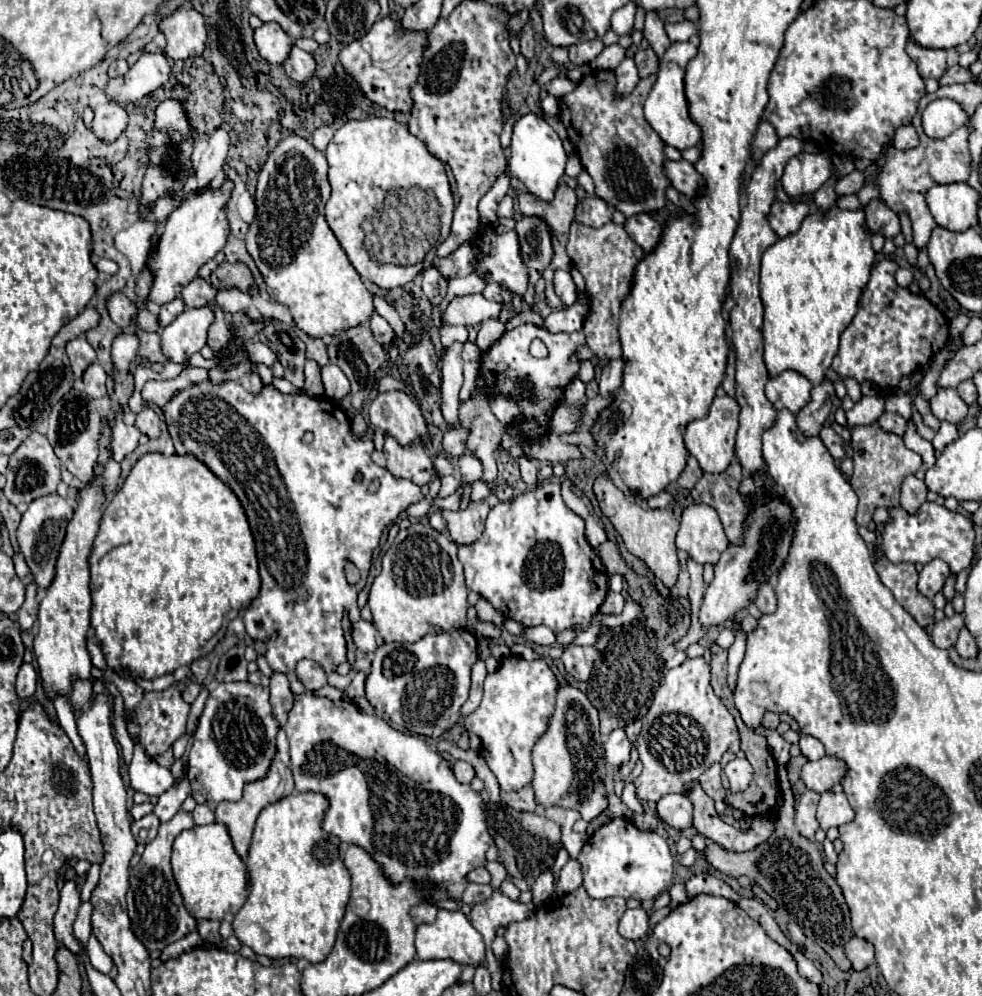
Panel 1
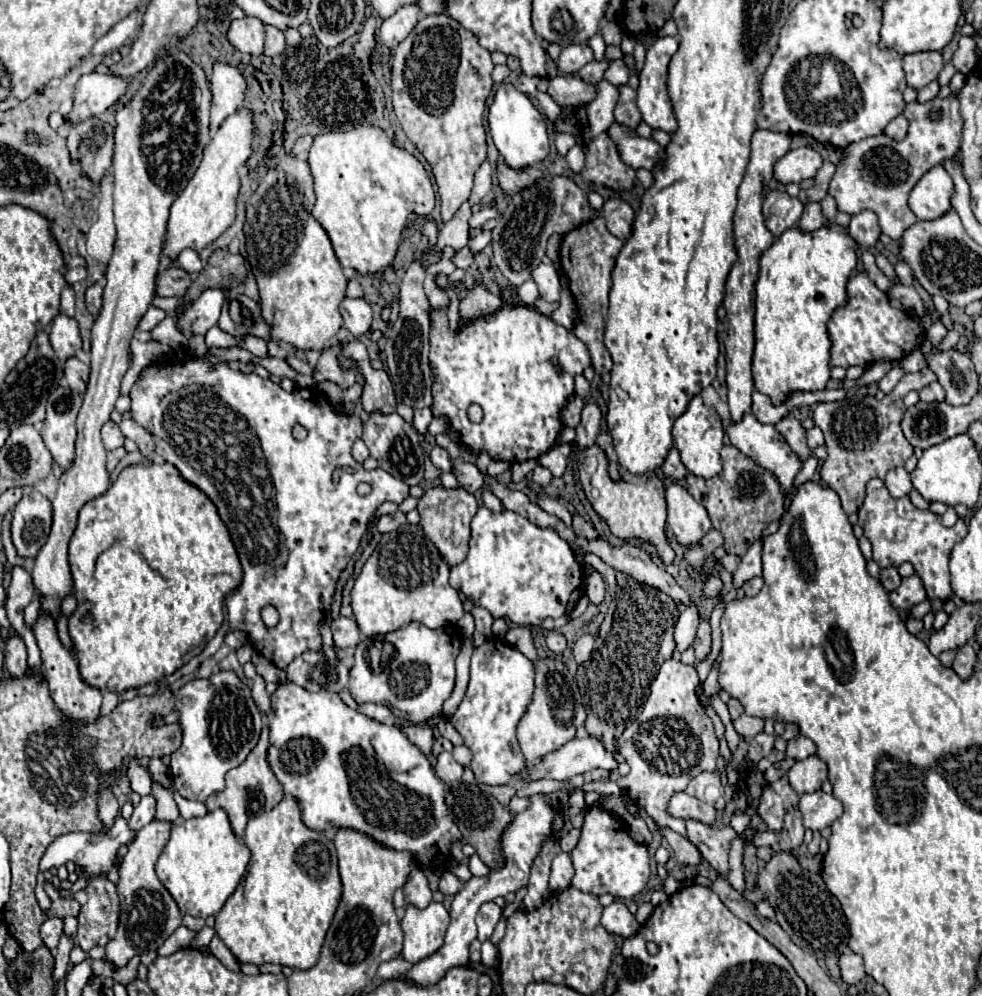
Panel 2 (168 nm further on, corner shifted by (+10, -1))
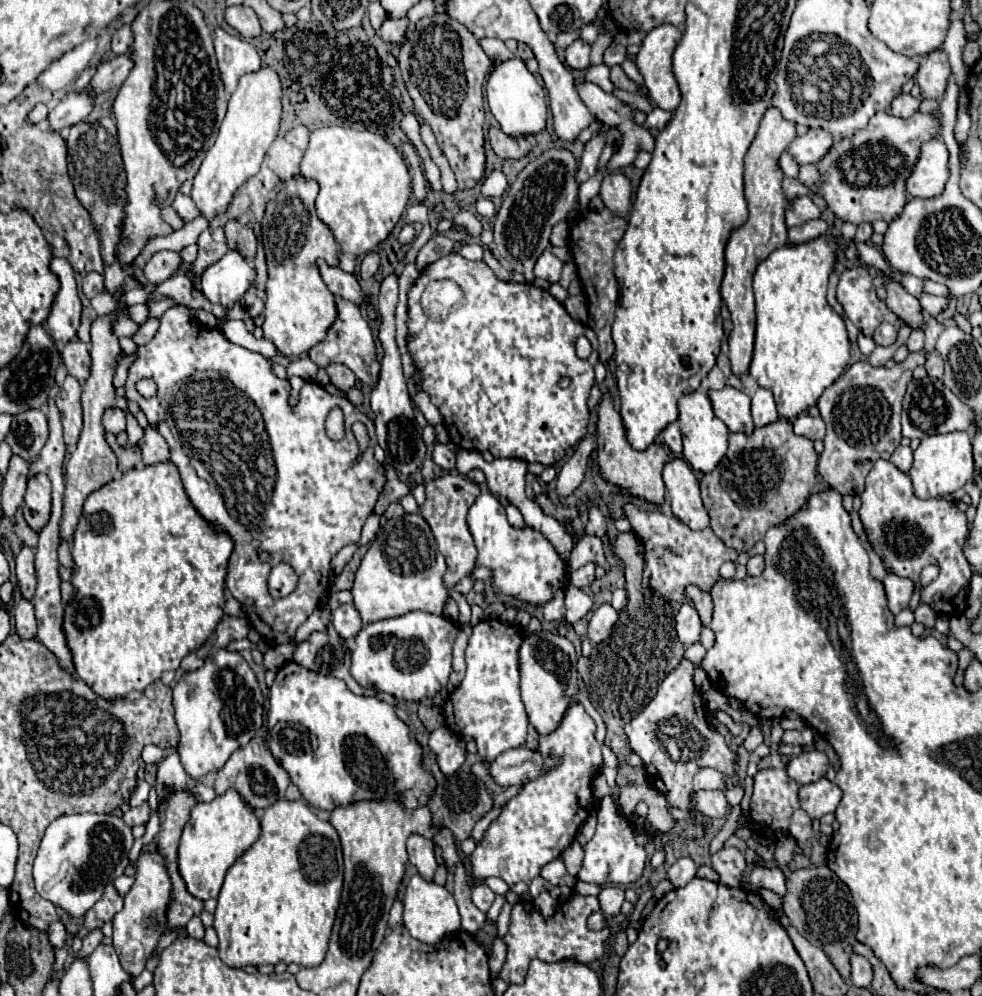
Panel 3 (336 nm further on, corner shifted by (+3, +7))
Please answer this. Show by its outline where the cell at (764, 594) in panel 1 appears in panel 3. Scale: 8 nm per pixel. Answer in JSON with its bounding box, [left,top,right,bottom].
[747,556,765,576]

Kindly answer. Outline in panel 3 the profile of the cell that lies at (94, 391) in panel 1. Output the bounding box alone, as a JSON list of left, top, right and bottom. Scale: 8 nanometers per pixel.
[61,340,91,380]

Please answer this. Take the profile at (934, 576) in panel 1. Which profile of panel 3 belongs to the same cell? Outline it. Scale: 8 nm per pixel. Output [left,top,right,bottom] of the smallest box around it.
[883,574,915,614]

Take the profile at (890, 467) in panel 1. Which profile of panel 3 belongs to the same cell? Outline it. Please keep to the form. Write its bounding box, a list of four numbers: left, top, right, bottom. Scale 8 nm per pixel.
[817,354,925,496]

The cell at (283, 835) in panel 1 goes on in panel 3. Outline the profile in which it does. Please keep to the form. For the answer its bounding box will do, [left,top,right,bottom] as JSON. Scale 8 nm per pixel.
[213,798,343,968]

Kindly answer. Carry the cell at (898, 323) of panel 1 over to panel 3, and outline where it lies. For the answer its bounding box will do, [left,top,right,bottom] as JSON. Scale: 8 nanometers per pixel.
[837,266,901,336]

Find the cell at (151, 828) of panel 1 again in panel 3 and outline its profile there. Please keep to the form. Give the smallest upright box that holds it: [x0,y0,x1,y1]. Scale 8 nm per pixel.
[33,814,131,918]

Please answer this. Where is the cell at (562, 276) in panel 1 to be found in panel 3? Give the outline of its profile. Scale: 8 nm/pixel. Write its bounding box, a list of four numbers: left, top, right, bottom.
[535,250,563,284]

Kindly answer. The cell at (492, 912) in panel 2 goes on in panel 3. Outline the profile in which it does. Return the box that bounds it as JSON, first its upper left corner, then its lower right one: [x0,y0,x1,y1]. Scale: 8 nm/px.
[473,884,495,912]

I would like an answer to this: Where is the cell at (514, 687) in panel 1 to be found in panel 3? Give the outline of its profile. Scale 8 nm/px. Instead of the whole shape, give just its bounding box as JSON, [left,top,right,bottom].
[443,620,527,762]

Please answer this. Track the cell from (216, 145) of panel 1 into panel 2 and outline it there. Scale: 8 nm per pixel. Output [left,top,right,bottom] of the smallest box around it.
[210,60,246,132]

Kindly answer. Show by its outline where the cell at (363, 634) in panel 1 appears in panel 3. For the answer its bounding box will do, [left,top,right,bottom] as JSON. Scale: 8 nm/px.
[333,604,363,640]

